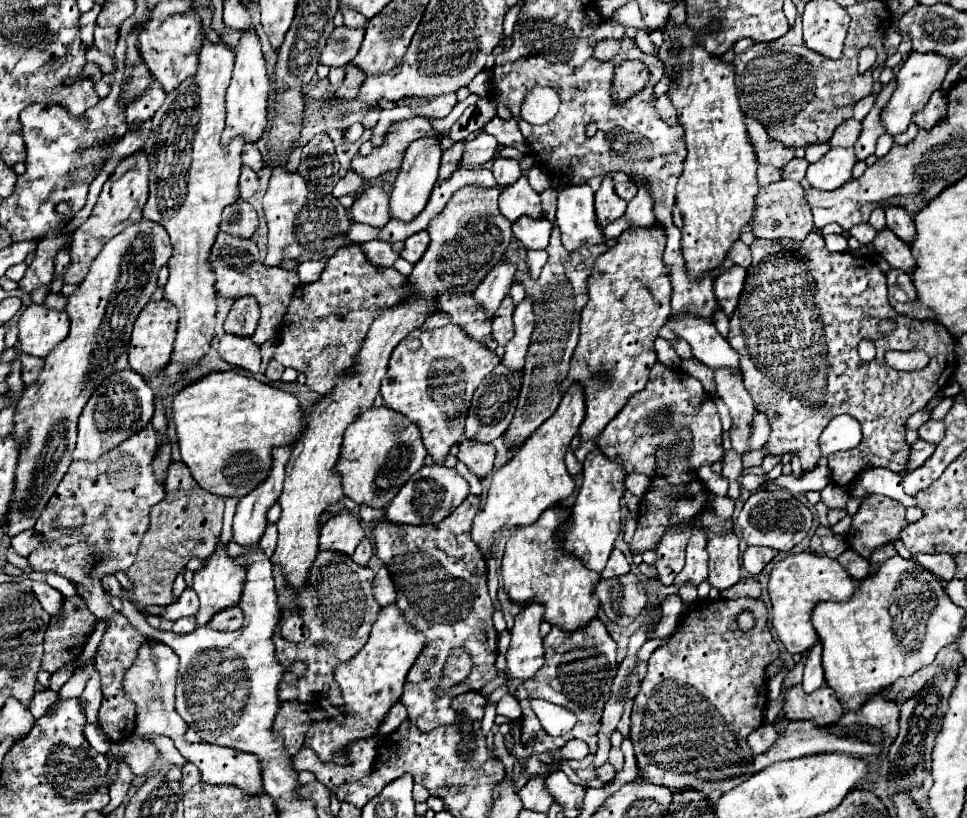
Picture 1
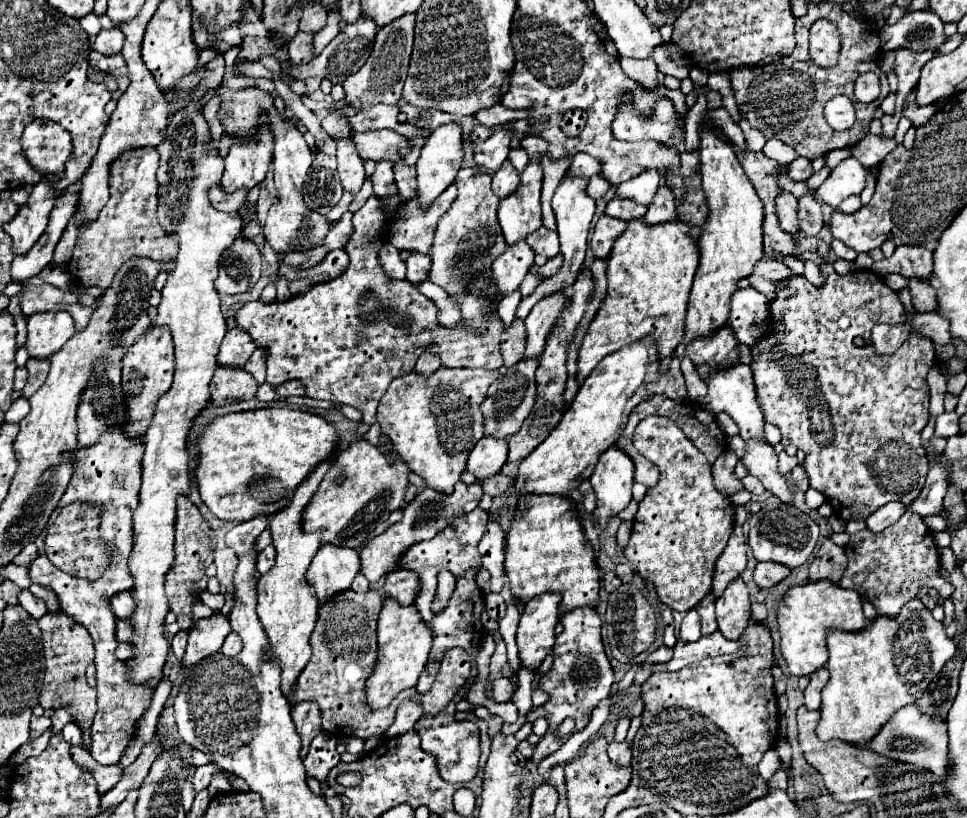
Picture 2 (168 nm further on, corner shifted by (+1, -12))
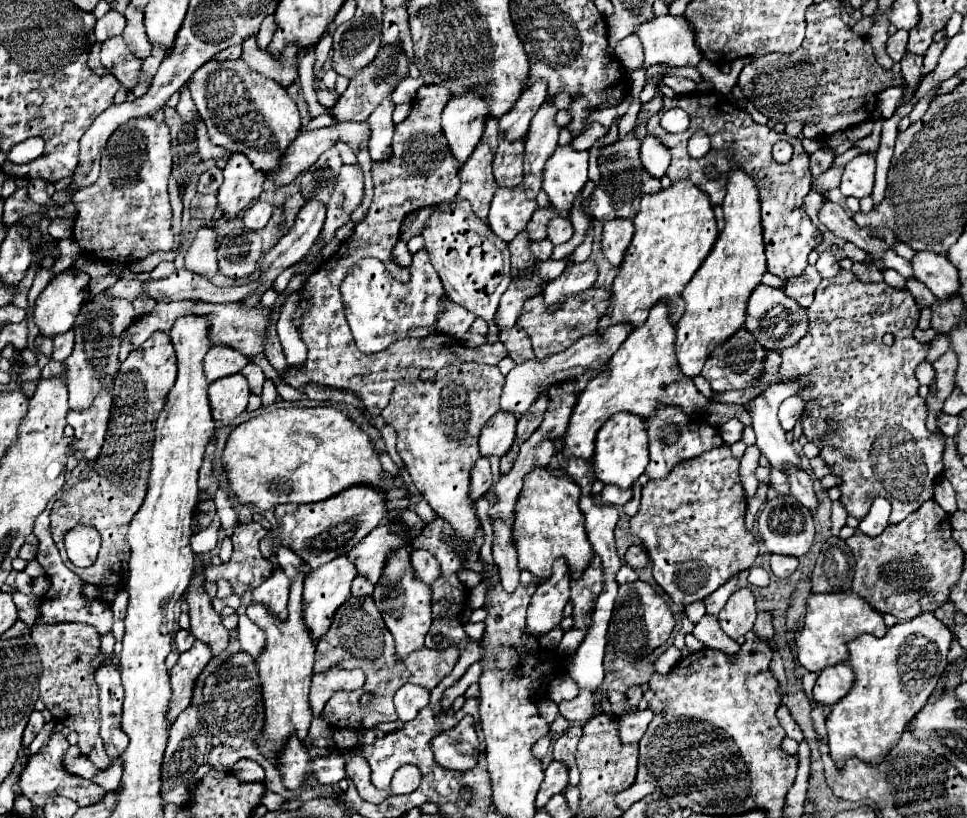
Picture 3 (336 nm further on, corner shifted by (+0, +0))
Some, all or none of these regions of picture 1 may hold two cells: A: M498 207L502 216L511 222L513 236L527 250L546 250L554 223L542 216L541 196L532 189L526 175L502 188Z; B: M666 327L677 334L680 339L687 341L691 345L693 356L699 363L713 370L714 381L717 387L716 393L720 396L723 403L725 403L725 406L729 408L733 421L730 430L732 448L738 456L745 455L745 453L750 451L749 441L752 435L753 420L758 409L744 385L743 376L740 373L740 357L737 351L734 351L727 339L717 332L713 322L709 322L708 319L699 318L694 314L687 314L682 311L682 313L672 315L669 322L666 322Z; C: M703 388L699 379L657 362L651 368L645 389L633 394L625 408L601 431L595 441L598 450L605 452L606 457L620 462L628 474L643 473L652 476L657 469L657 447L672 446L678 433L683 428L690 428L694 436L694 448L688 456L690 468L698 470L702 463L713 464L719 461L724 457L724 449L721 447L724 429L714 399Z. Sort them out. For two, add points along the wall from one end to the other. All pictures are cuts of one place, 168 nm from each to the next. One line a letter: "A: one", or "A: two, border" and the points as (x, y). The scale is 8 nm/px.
A: two, border (542, 216), (533, 218), (523, 215), (512, 224)
B: two, border (713, 370), (716, 368), (727, 368), (731, 372), (739, 372)
C: one

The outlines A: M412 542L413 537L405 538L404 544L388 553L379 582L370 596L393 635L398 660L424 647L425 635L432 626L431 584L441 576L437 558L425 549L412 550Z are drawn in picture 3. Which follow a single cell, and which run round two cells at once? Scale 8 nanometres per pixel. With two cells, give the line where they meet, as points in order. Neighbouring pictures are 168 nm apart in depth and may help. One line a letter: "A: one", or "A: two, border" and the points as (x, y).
A: two, border (413, 550), (410, 553), (410, 565), (415, 574), (430, 586)

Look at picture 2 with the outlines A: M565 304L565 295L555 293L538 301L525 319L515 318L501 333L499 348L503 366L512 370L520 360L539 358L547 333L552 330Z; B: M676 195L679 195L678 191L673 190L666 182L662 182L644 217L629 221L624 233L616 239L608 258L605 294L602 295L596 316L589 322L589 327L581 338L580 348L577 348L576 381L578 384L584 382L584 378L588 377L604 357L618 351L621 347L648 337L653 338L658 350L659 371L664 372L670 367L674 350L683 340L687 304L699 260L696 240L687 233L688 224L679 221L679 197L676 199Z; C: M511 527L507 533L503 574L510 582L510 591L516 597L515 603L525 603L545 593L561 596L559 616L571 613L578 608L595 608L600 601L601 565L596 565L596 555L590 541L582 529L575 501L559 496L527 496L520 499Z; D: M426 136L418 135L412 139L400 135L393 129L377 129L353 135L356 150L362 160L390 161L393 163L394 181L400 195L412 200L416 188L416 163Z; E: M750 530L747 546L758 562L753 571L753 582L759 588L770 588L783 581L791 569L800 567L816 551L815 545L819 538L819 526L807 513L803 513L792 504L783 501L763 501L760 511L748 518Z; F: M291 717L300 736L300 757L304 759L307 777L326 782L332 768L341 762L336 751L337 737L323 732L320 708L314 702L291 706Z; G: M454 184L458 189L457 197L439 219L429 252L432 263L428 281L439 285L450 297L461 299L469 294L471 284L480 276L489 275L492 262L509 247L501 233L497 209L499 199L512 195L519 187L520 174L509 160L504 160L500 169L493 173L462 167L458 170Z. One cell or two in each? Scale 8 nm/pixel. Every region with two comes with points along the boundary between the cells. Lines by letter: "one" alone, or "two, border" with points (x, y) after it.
A: two, border (523, 319), (524, 339), (523, 359)
B: two, border (642, 218), (641, 220), (646, 224), (655, 224), (677, 218)
C: one
D: two, border (410, 140), (412, 151), (402, 160), (397, 160), (393, 164)
E: two, border (758, 562), (772, 560), (790, 569)
F: two, border (322, 732), (310, 742), (304, 759)
G: two, border (492, 173), (490, 188), (499, 198)

